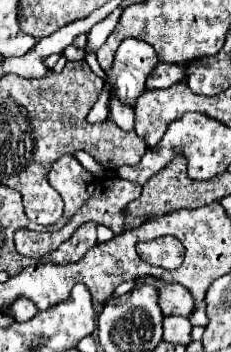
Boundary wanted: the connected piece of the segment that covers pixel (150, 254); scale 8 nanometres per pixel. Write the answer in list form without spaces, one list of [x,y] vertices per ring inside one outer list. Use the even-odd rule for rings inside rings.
[[[159,237],[153,241],[137,243],[137,253],[143,261],[159,265],[163,269],[177,269],[183,263],[185,247],[175,237]]]

